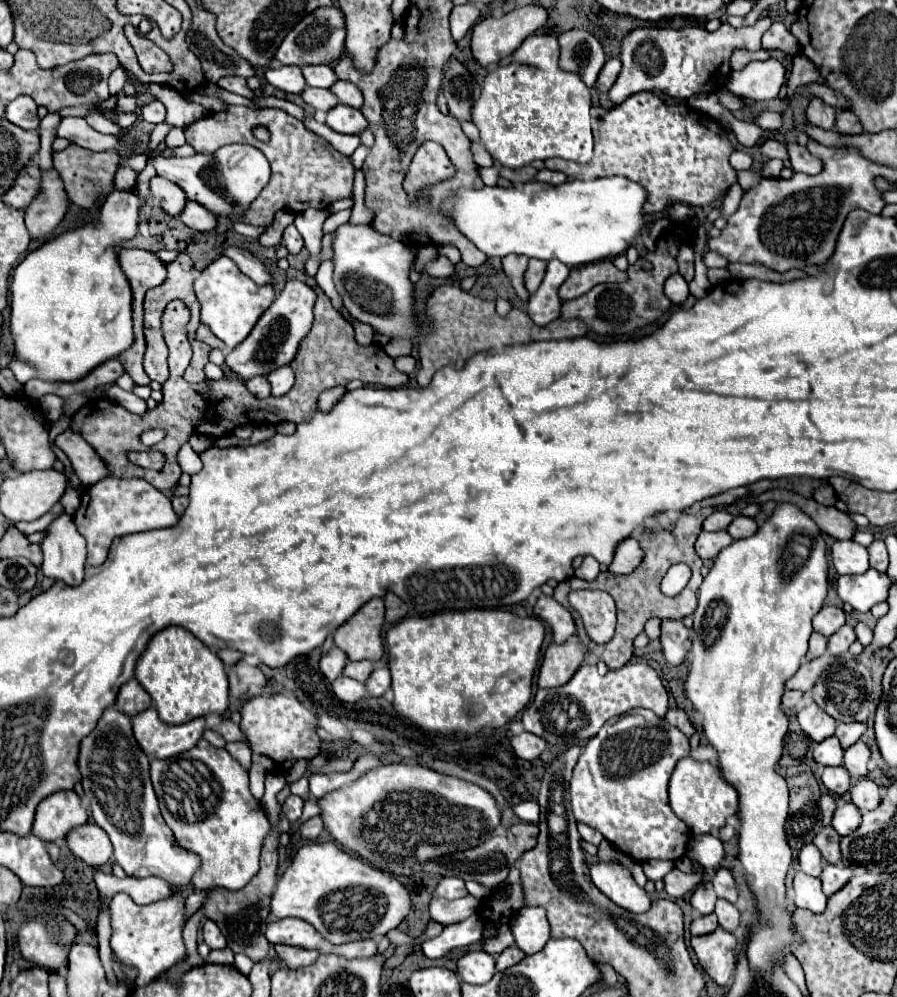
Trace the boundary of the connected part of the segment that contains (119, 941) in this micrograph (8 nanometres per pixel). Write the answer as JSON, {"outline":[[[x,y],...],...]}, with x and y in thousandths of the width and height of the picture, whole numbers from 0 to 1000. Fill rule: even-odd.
{"outline":[[[129,896],[123,902],[120,916],[125,928],[123,948],[136,968],[152,970],[161,980],[167,976],[169,984],[181,974],[187,974],[190,970],[207,962],[207,950],[203,944],[207,914],[187,914],[187,902],[156,910],[140,896]]]}

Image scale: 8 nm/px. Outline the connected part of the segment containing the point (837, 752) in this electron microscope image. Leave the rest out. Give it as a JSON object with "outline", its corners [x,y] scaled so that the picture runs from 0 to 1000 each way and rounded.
{"outline":[[[923,739],[916,745],[907,747],[905,753],[905,761],[914,767],[914,769],[934,769],[939,767],[939,749],[932,743],[932,739]]]}

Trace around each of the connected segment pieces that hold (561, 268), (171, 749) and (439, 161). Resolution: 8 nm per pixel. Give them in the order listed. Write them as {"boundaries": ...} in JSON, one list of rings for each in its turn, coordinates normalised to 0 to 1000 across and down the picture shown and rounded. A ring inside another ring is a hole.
{"boundaries":[[[[615,260],[611,264],[611,272],[609,272],[604,286],[600,288],[598,294],[591,296],[591,300],[586,304],[586,314],[591,316],[591,320],[598,326],[609,326],[624,318],[627,302],[622,298],[622,290],[629,284],[629,280],[633,278],[633,274],[635,274],[635,270],[627,262]]],[[[165,709],[147,721],[149,739],[165,761],[187,761],[214,751],[227,735],[227,725],[230,721],[221,719],[203,727],[185,727],[172,709]]],[[[475,141],[466,147],[466,151],[453,172],[450,190],[455,192],[457,198],[462,198],[464,192],[504,178],[506,172],[508,170],[504,168],[499,155],[495,153],[495,147],[484,141]]]]}

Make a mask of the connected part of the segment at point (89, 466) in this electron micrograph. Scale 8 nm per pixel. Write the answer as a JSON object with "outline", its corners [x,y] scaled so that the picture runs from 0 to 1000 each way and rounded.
{"outline":[[[74,430],[71,434],[67,434],[62,438],[62,446],[76,456],[91,486],[100,488],[107,482],[114,482],[123,476],[120,466],[116,466],[111,456],[80,430]]]}

